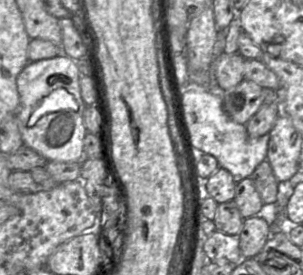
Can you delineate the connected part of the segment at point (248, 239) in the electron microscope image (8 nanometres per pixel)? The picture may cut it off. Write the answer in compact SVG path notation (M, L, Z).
M263 214L244 219L239 234L239 248L243 259L255 258L272 234Z

